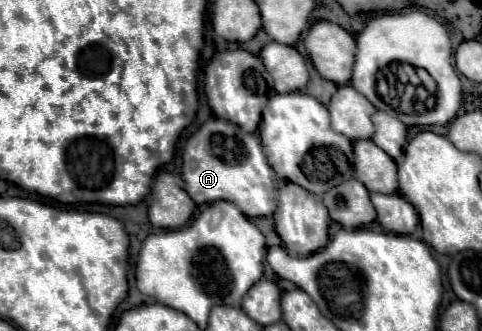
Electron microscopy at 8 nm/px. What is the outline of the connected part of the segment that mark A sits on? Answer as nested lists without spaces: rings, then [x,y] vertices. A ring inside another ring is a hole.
[[[210,119],[206,121],[188,141],[182,153],[182,179],[186,183],[186,191],[188,195],[194,199],[194,203],[210,203],[210,201],[230,201],[234,205],[238,205],[238,209],[248,215],[248,217],[268,217],[274,213],[276,209],[276,199],[274,199],[274,191],[272,191],[272,169],[266,163],[264,155],[258,155],[258,151],[262,151],[260,147],[260,139],[248,133],[238,131],[234,125],[220,121],[220,119]],[[214,135],[226,135],[232,137],[236,141],[236,147],[240,151],[256,151],[254,155],[242,155],[240,161],[254,161],[254,163],[262,163],[262,165],[242,165],[238,163],[238,159],[234,161],[224,161],[212,153],[212,143],[214,143]]]

